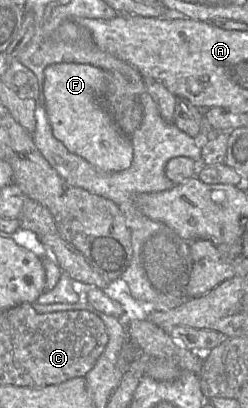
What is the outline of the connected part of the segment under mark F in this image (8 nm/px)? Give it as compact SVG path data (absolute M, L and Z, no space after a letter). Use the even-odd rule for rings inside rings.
M56 63L44 70L45 109L54 137L98 171L118 172L130 167L133 147L104 104L107 87L106 71L90 64Z

